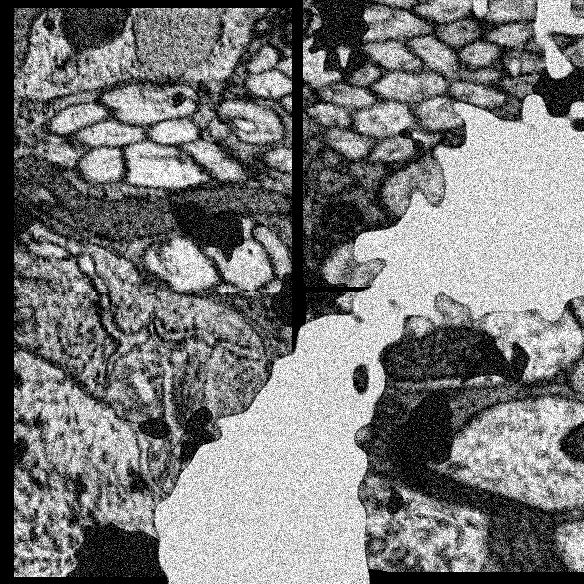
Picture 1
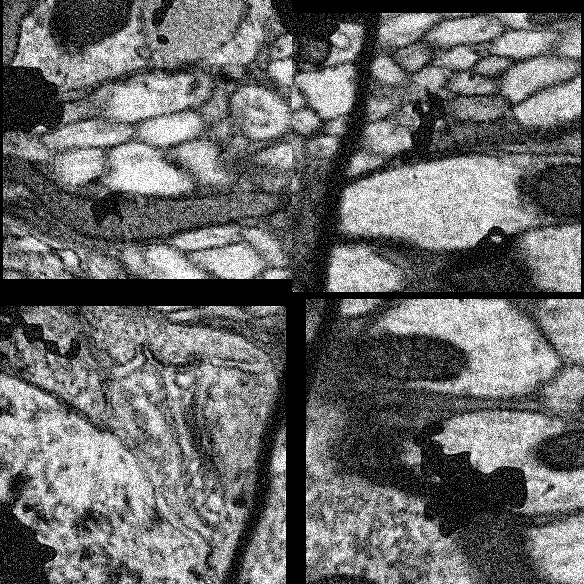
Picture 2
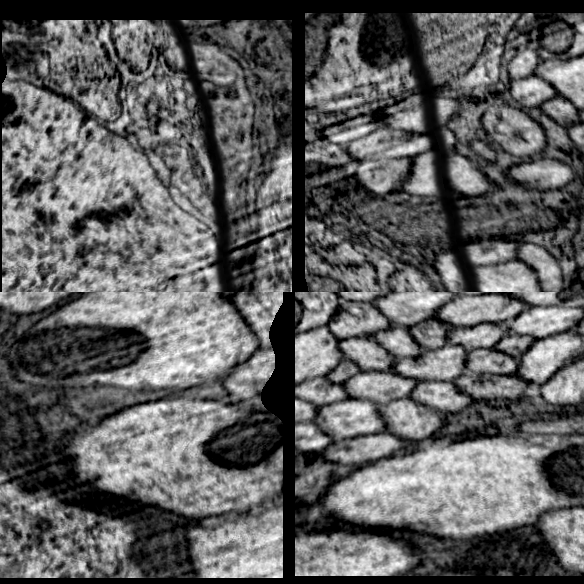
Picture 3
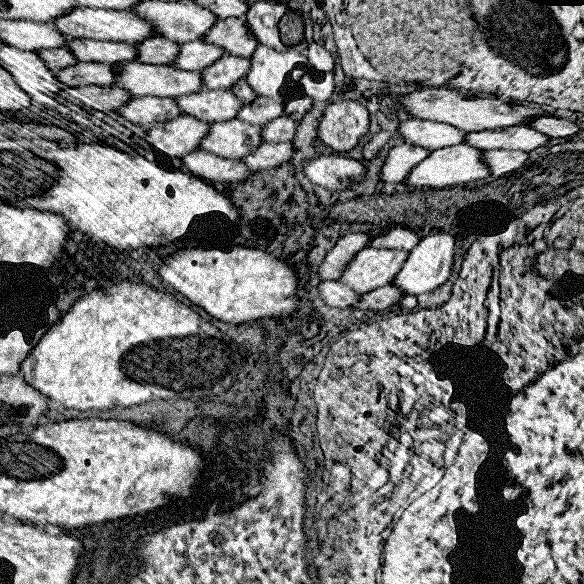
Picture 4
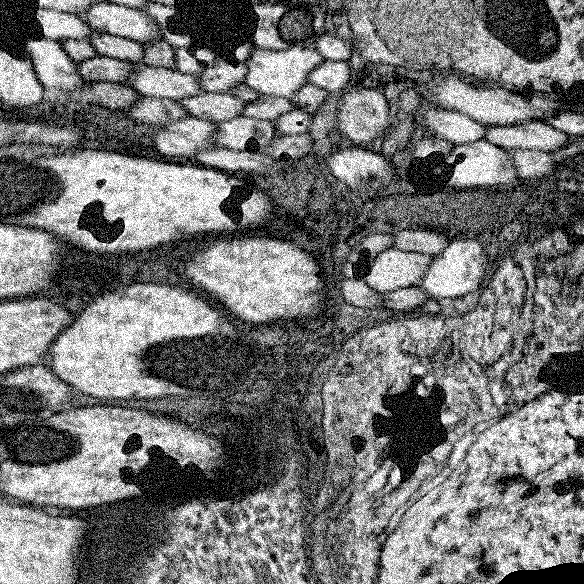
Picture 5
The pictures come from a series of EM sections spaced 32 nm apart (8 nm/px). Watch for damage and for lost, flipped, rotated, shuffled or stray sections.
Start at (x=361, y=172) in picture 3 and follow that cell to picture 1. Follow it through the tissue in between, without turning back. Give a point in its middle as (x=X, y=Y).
(x=100, y=165)

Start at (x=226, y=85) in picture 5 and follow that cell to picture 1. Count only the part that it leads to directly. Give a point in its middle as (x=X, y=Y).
(x=390, y=56)

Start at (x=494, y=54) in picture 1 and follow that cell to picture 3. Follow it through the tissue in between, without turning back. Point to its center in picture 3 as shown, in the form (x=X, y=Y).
(x=441, y=365)

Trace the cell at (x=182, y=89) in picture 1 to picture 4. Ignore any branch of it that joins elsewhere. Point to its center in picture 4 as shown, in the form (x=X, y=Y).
(x=477, y=115)

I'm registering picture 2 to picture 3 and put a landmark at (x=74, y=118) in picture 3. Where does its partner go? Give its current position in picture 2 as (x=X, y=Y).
(x=55, y=410)

